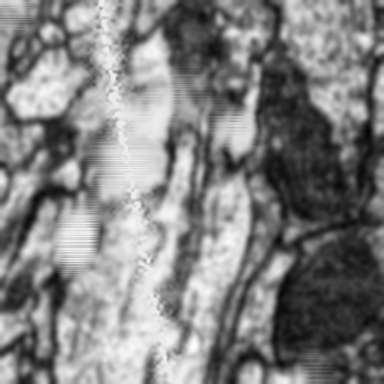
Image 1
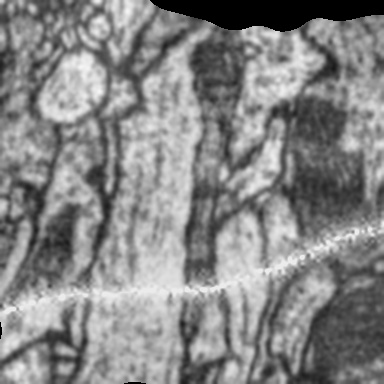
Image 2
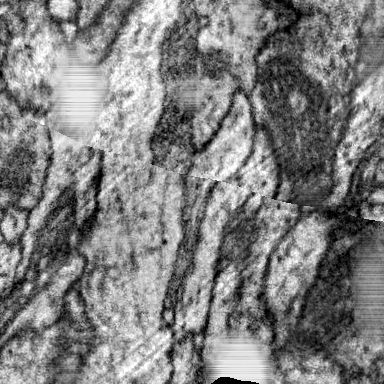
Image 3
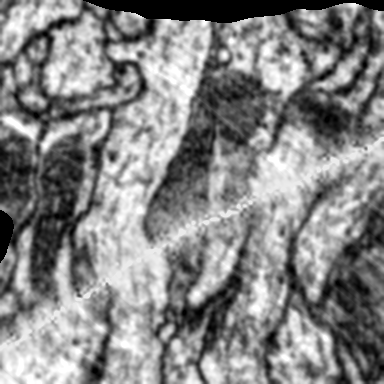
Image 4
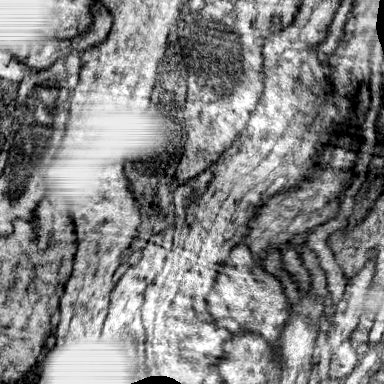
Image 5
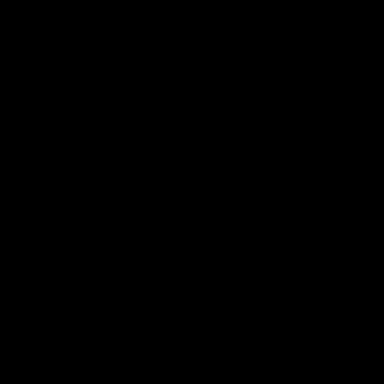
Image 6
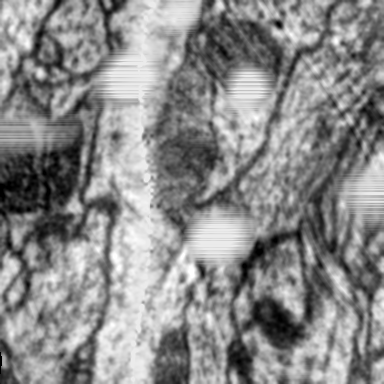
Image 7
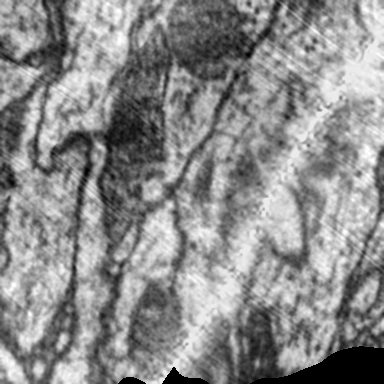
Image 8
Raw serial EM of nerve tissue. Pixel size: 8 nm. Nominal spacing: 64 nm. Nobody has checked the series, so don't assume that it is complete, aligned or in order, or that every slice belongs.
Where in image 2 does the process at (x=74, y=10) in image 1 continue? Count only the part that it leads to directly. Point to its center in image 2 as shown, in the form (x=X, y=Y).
(x=100, y=27)

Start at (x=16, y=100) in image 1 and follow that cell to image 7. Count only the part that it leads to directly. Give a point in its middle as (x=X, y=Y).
(x=79, y=24)

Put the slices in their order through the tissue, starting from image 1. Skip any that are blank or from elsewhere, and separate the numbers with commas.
1, 2, 3, 4, 5, 7, 8

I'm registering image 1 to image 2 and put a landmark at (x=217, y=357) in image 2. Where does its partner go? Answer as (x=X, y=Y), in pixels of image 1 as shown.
(x=175, y=332)

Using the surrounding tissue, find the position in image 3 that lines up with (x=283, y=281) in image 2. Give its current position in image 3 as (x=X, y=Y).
(x=264, y=263)

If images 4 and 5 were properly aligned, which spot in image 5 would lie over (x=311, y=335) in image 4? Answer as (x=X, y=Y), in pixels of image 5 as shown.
(x=259, y=293)

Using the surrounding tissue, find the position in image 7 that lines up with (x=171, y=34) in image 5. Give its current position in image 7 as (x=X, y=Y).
(x=192, y=42)

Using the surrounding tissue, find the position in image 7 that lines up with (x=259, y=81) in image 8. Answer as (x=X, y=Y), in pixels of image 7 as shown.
(x=297, y=101)

